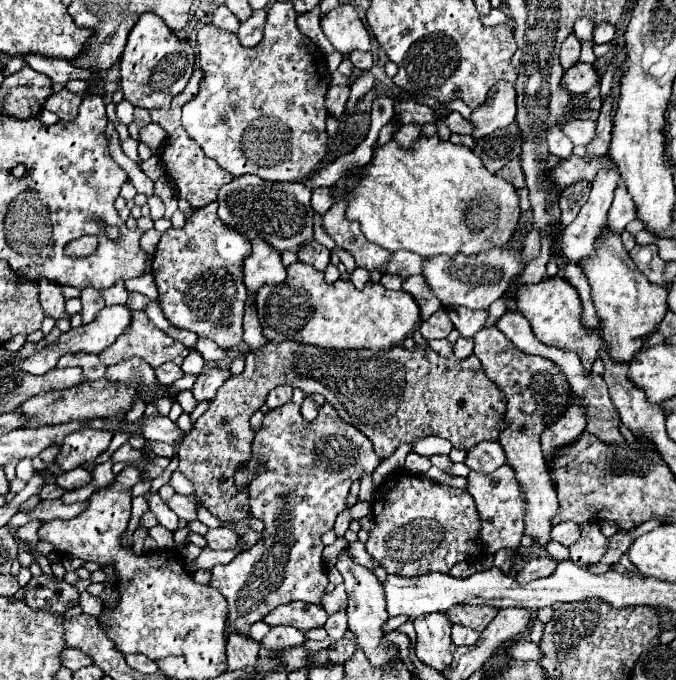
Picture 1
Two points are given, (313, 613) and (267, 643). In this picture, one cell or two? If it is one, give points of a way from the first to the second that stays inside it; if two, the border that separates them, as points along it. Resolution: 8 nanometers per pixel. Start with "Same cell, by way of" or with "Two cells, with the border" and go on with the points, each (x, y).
Two cells, with the border (272, 627), (280, 625), (291, 625), (304, 632)

